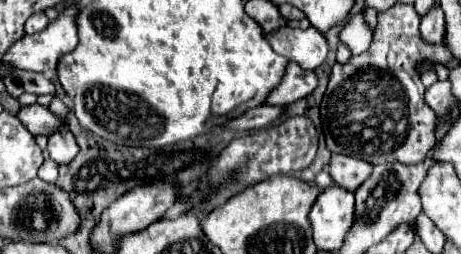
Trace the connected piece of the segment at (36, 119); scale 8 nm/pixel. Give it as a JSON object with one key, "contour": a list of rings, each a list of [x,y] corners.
{"contour":[[[26,105],[18,111],[16,115],[22,125],[32,133],[32,135],[50,135],[58,129],[58,125],[62,123],[60,117],[56,117],[54,113],[50,113],[48,107],[42,107],[42,105]]]}

